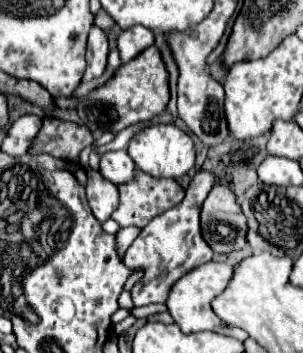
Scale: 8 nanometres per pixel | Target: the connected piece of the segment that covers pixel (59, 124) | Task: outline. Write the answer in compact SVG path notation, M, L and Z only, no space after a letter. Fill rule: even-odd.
M44 118L44 124L36 134L28 152L30 154L46 152L68 162L78 162L80 150L92 144L94 144L94 136L86 126L56 118Z

